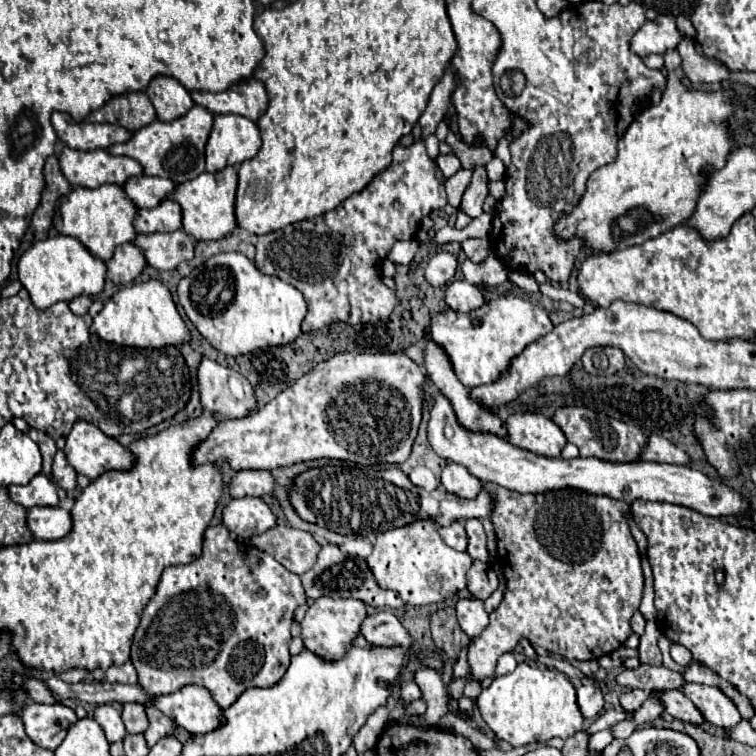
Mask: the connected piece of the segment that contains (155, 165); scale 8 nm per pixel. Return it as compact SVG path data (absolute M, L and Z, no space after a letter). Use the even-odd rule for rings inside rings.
M194 105L190 113L186 113L184 117L174 119L170 123L152 121L150 125L138 129L128 143L112 145L108 151L112 155L126 155L136 159L144 167L146 175L158 175L158 177L172 179L174 183L186 183L206 171L204 151L206 151L212 125L214 125L214 113L210 113L200 105Z

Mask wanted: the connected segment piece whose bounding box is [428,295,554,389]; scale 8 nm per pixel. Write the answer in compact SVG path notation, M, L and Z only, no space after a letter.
M502 295L470 313L448 309L436 315L428 329L428 337L446 349L460 383L472 389L498 381L510 369L514 357L552 329L554 325L546 309L522 297Z

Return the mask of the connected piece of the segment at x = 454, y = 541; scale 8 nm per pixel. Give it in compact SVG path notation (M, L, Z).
M450 523L448 527L442 527L440 529L442 533L442 539L456 551L466 551L468 549L468 535L466 535L466 529L460 525L460 523Z

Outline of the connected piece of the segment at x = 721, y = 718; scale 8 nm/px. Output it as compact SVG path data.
M686 683L680 689L702 713L702 717L722 729L730 729L740 721L740 713L736 705L716 687L698 685L698 683Z

